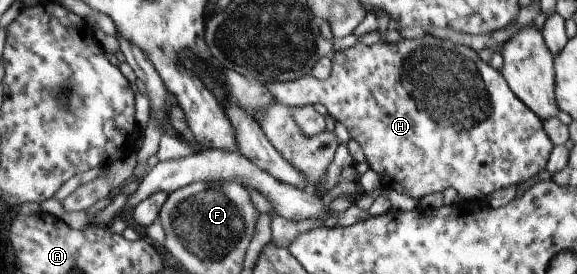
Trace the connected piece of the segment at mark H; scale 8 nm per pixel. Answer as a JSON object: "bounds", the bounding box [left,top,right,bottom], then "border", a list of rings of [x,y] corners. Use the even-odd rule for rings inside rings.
{"bounds":[265,33,553,201],"border":[[[428,33],[417,39],[402,39],[399,43],[377,42],[370,46],[357,43],[353,47],[337,52],[333,56],[333,71],[330,78],[319,79],[313,74],[295,81],[266,83],[265,85],[275,94],[277,104],[284,106],[310,107],[313,104],[322,104],[328,114],[336,121],[342,122],[348,127],[353,138],[362,146],[366,162],[372,170],[379,175],[381,187],[391,188],[399,193],[406,193],[416,200],[424,198],[432,192],[444,192],[446,188],[454,188],[460,200],[486,201],[486,194],[504,188],[506,184],[518,185],[518,182],[526,182],[534,178],[549,160],[548,154],[553,144],[542,130],[544,124],[540,124],[537,113],[532,112],[512,91],[502,73],[490,68],[485,63],[477,50],[456,44],[451,40],[444,40]]]}

